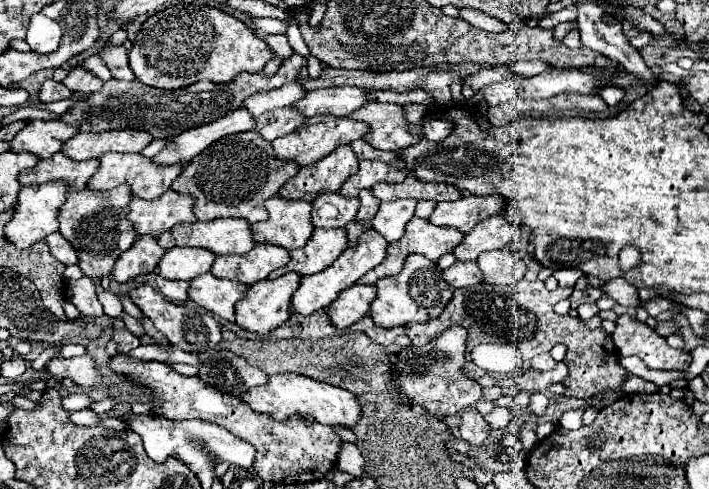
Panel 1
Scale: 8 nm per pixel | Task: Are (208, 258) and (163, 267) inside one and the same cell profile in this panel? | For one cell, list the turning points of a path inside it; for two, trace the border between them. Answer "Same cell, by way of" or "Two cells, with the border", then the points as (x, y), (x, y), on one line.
Same cell, by way of (206, 259)

